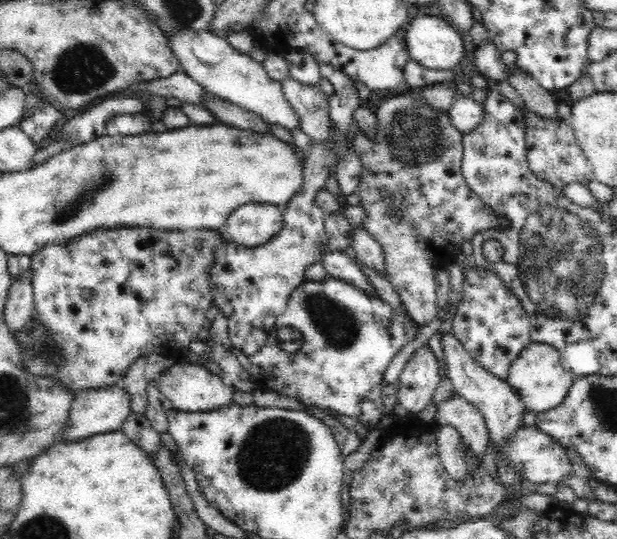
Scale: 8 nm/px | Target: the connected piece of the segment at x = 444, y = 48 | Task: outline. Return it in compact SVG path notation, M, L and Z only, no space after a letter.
M416 16L405 27L405 47L412 60L430 70L452 70L464 58L463 37L444 19Z

